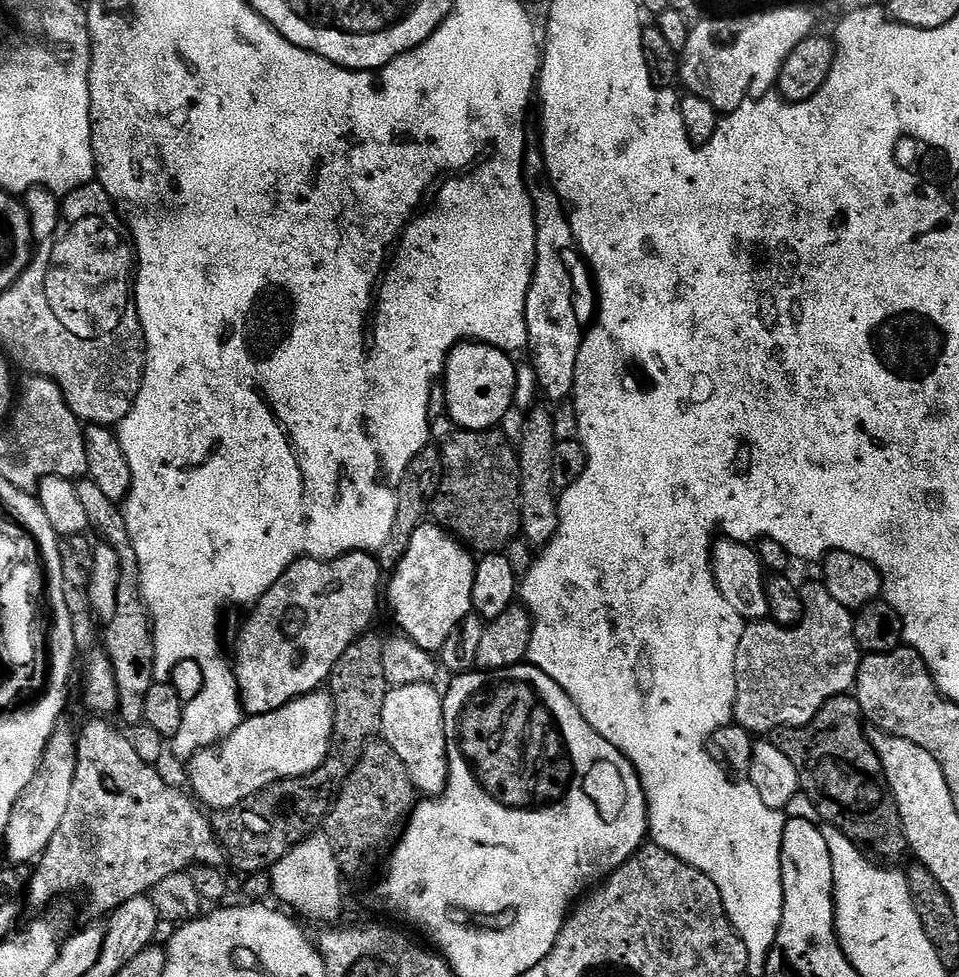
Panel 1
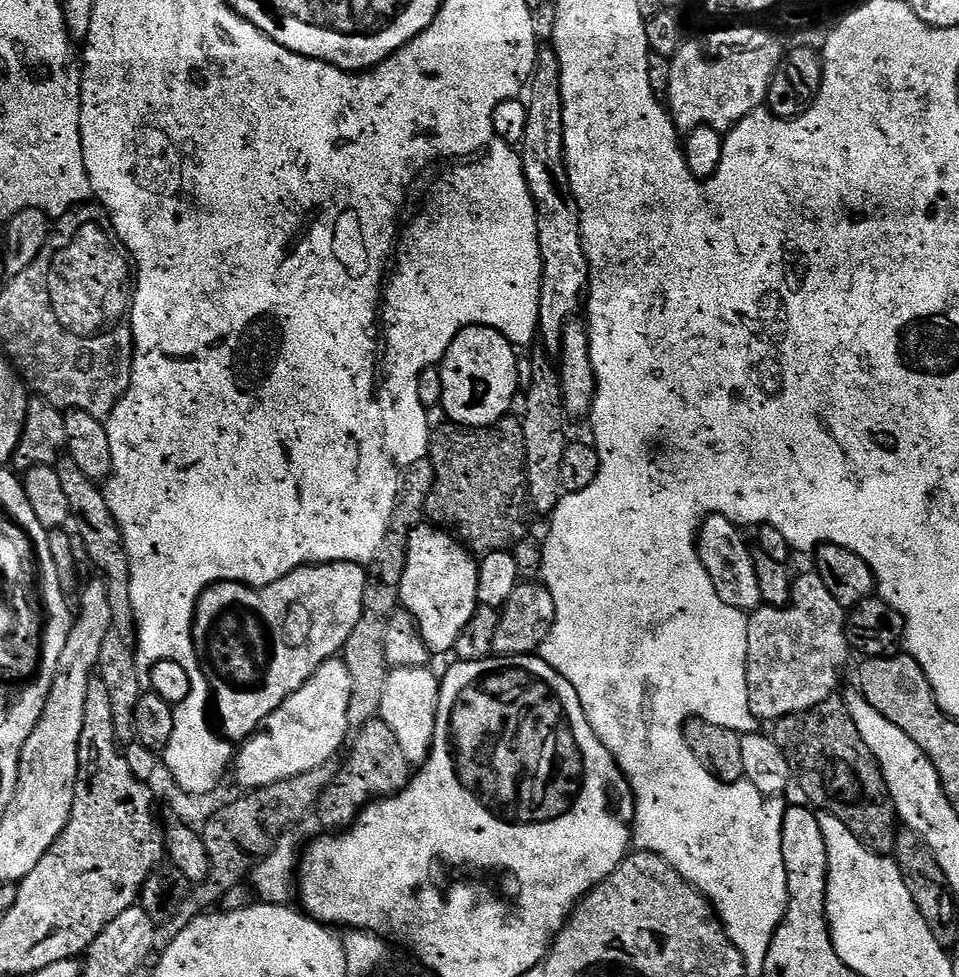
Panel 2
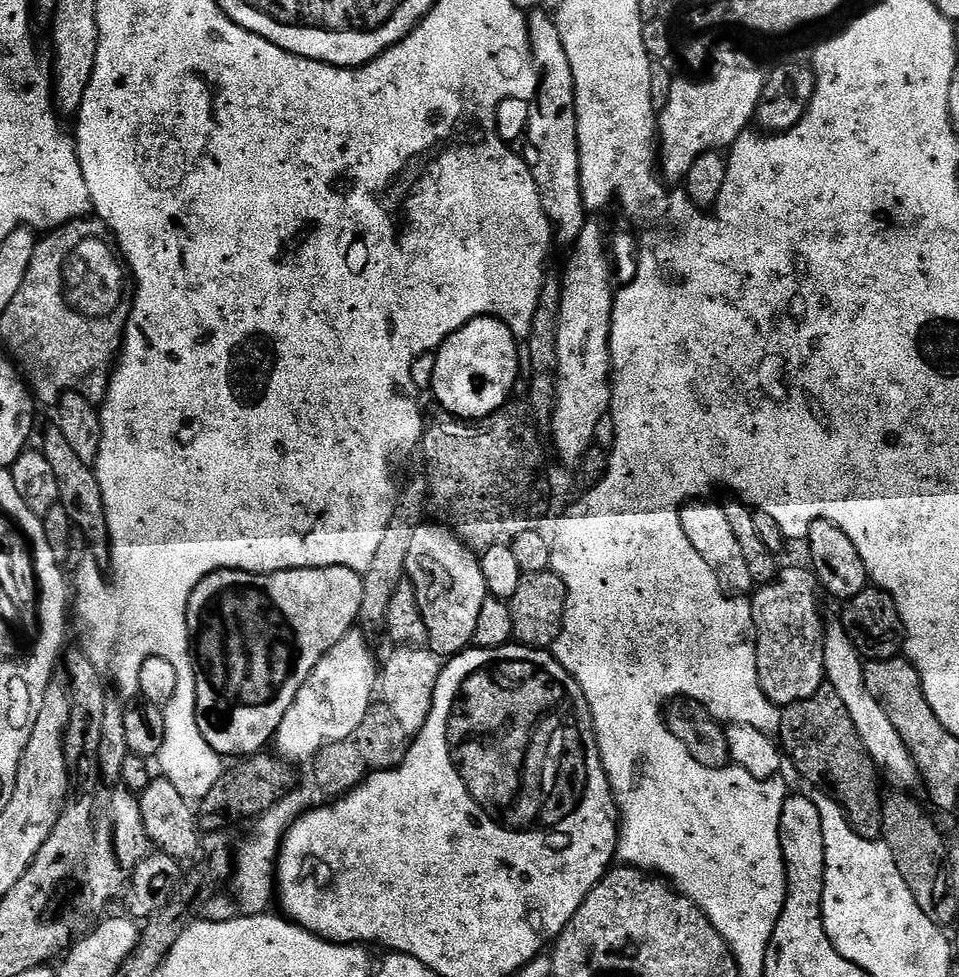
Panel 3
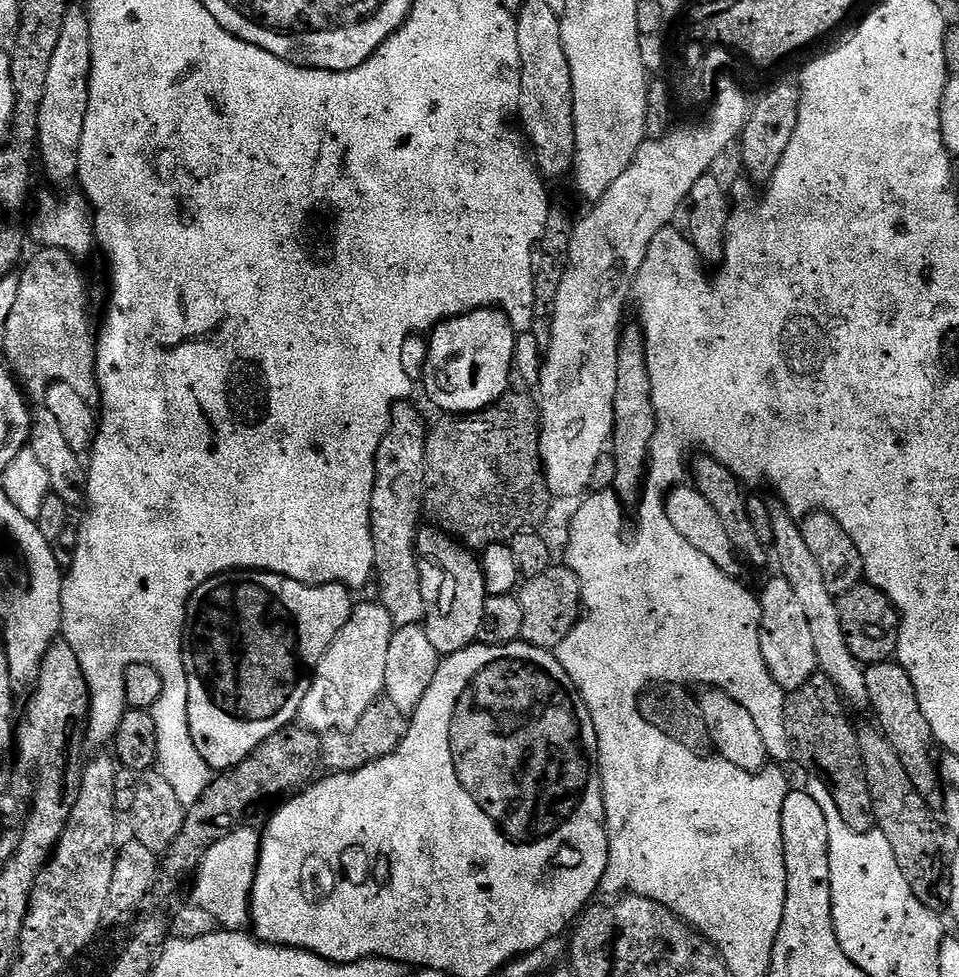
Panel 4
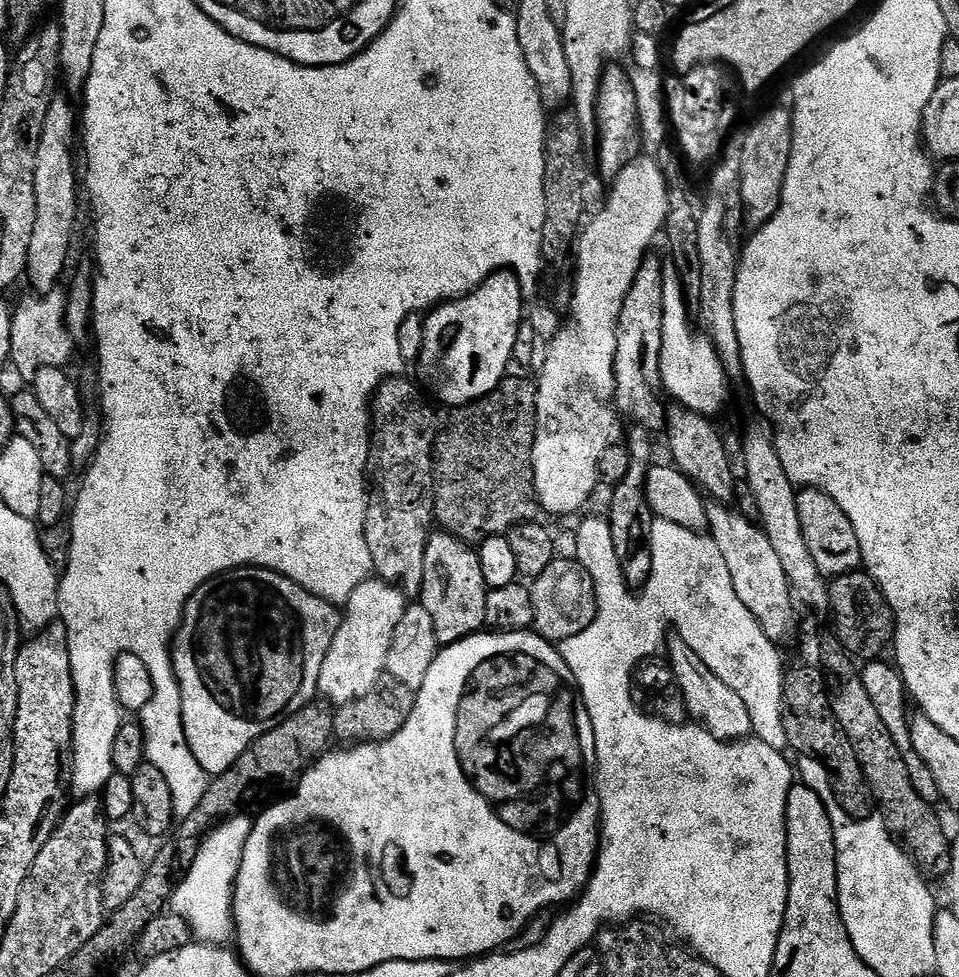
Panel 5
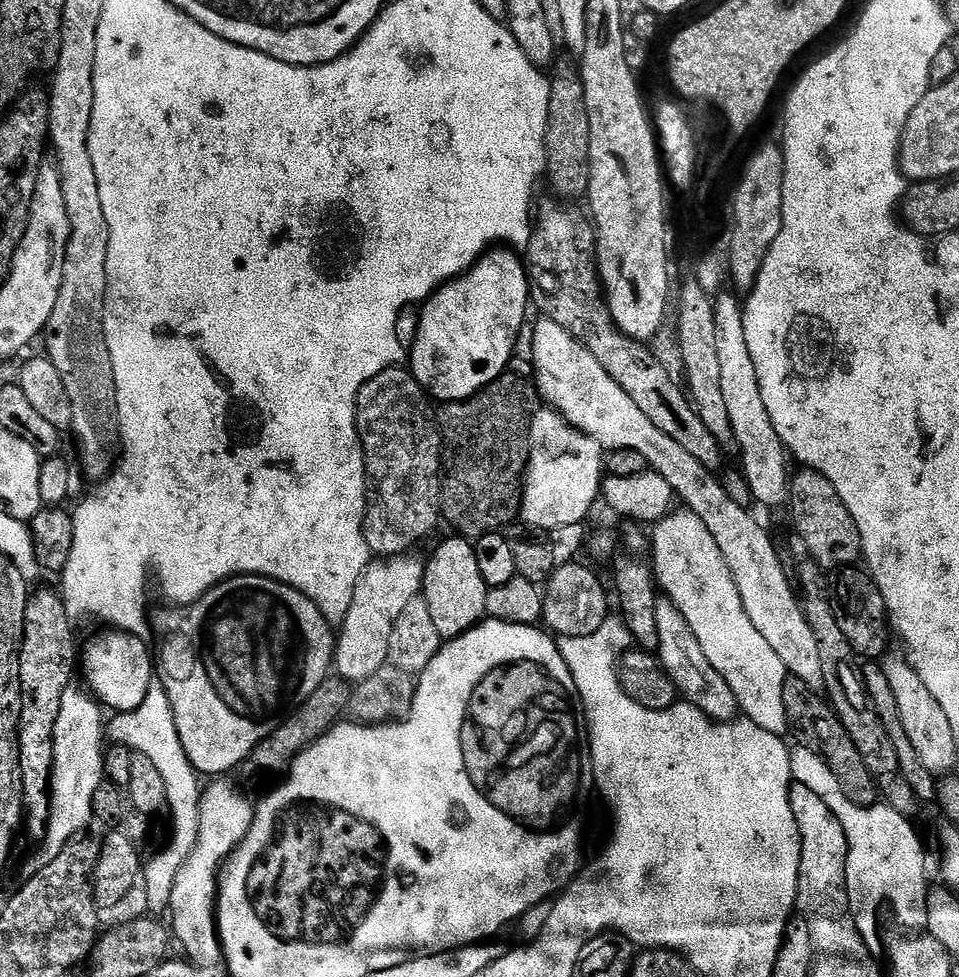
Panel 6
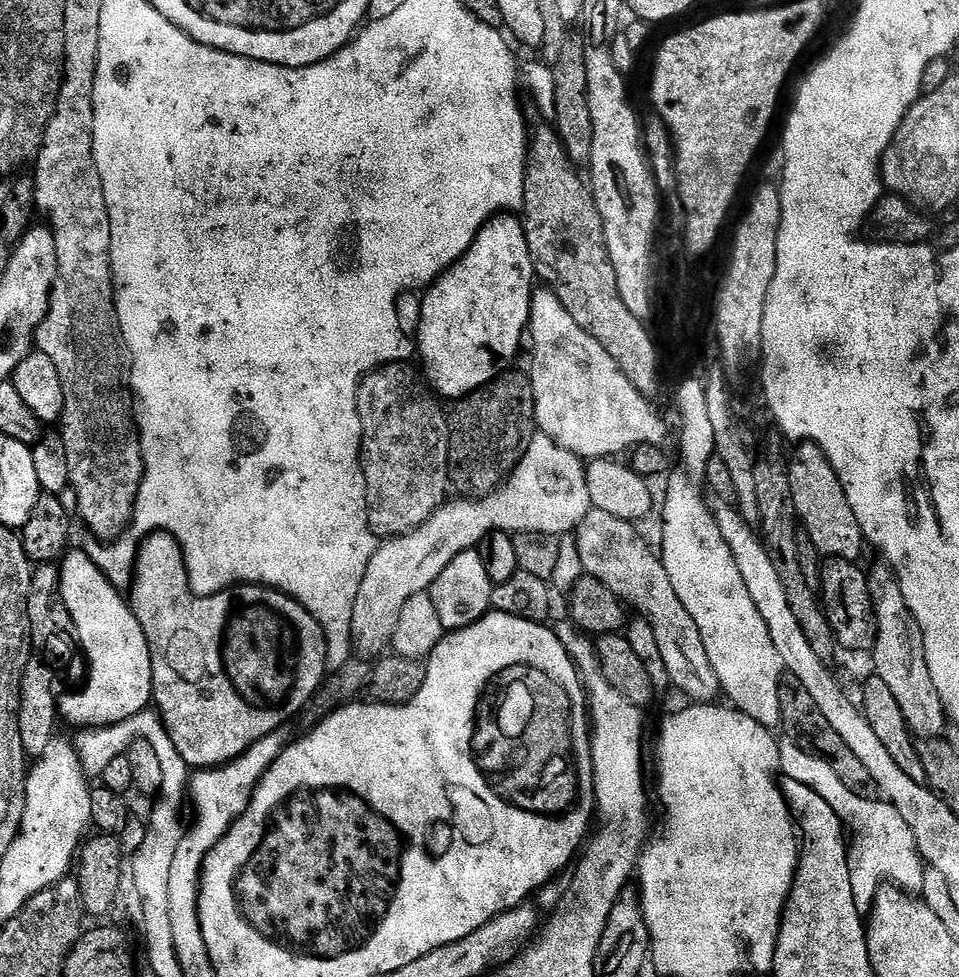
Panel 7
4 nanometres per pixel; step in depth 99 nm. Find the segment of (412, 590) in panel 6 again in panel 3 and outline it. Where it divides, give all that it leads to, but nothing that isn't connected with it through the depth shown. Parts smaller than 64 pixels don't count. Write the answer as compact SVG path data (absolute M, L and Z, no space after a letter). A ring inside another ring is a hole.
M360 630L348 632L346 638L314 666L302 690L298 690L294 706L286 710L286 718L282 718L282 726L276 731L275 751L289 762L311 761L326 746L342 742L342 738L350 738L350 734L358 730L362 718L371 710L377 692L378 660L376 664L376 656Z

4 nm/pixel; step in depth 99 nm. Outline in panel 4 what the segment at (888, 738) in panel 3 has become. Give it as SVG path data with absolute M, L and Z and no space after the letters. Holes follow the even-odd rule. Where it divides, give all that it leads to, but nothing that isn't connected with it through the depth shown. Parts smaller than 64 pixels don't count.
M776 506L772 512L770 530L772 532L772 552L778 560L779 575L786 577L790 586L794 586L794 594L798 602L804 607L806 618L810 621L810 635L814 638L814 654L819 671L824 672L830 682L840 690L841 696L849 705L867 709L868 691L866 690L865 665L850 654L846 646L846 634L842 634L842 618L838 618L837 597L826 588L826 581L814 554L807 548L806 540L802 536L799 521L789 515L782 506Z

